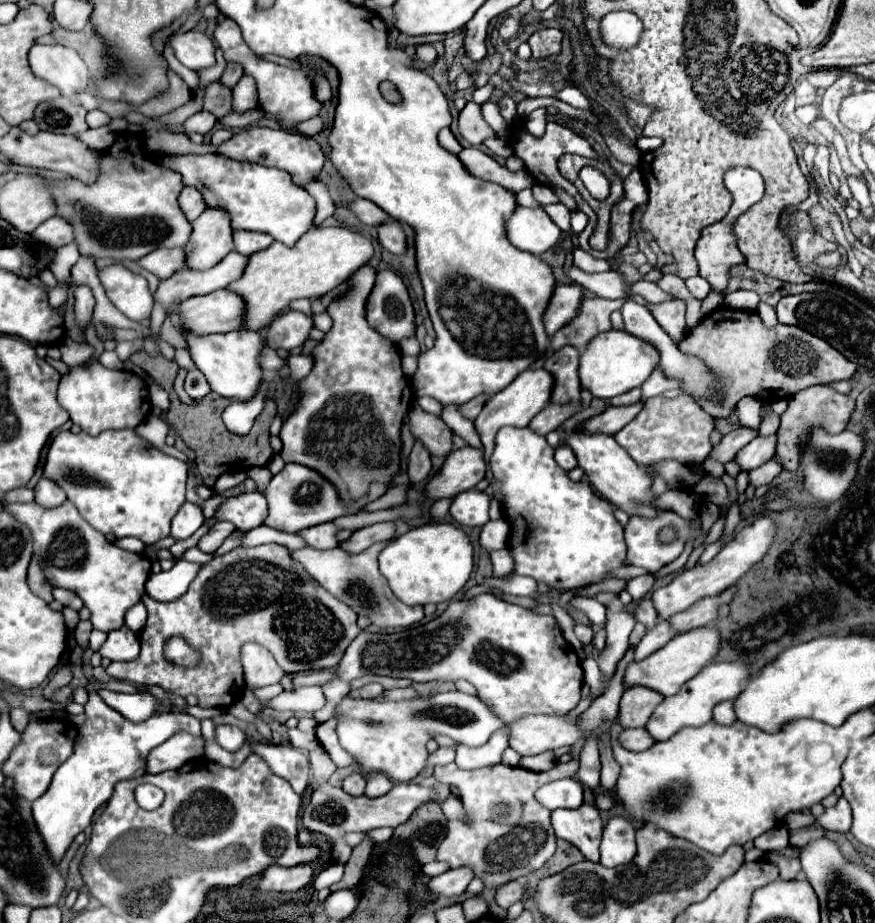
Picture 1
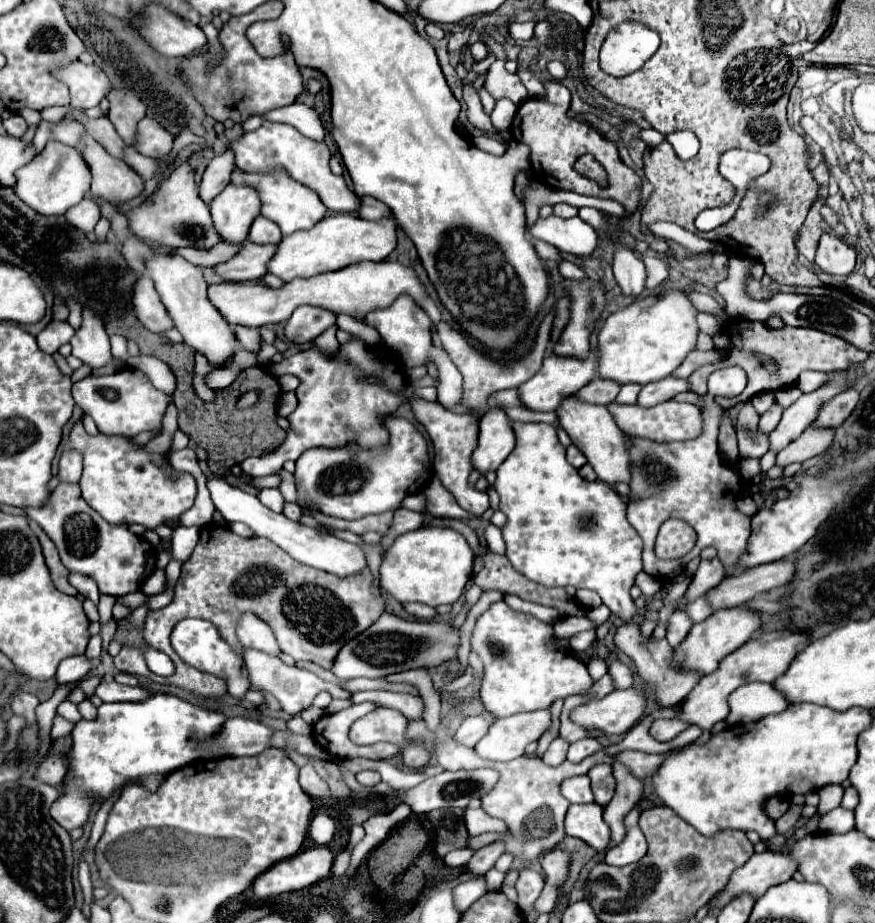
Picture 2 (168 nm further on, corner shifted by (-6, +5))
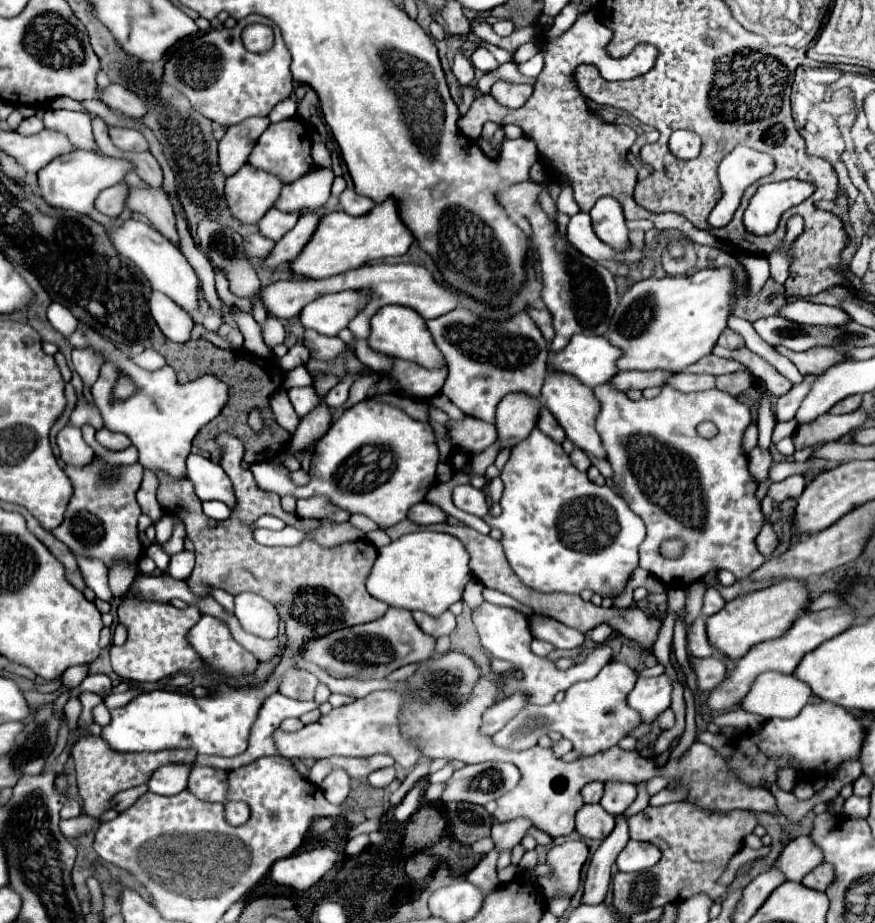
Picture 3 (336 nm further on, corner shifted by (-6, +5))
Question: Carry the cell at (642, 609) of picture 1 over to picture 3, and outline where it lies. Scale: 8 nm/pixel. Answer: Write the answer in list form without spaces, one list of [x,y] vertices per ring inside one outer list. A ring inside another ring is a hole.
[[[699,616],[688,627],[687,635],[687,649],[692,656],[695,657],[709,657],[712,654],[712,648],[708,646],[706,640],[706,618]]]

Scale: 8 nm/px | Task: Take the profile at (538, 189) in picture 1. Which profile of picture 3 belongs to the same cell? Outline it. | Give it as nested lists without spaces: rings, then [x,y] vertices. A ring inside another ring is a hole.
[[[600,198],[594,208],[590,210],[592,226],[596,236],[608,244],[614,252],[622,254],[628,248],[628,228],[624,224],[624,214],[620,202],[616,198]]]

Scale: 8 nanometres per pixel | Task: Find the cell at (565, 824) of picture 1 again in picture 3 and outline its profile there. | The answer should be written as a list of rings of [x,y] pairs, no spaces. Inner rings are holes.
[[[584,804],[576,812],[576,832],[582,838],[604,840],[614,828],[614,816],[604,812],[600,804]]]

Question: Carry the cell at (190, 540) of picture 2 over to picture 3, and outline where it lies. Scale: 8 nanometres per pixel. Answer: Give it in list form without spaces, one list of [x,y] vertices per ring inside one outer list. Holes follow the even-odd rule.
[[[182,550],[182,552],[170,556],[168,574],[170,574],[172,578],[186,580],[186,578],[190,576],[192,568],[194,568],[194,552],[190,552],[190,550]]]

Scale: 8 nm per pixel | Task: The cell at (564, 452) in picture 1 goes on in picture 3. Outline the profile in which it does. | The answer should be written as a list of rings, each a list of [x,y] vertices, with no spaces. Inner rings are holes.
[[[574,448],[572,450],[572,454],[570,454],[570,460],[572,460],[572,464],[578,468],[578,470],[582,470],[582,472],[586,472],[588,468],[590,468],[590,458],[582,452],[582,450],[578,450],[578,448]]]

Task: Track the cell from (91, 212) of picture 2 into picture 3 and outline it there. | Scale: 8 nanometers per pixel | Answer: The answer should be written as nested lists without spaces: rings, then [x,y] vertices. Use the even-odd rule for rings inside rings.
[[[116,184],[102,190],[94,202],[94,208],[106,216],[116,218],[124,210],[124,198],[128,194],[128,184]]]

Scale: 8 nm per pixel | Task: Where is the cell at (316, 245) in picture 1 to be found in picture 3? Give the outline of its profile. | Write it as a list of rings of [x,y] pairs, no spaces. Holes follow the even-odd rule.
[[[390,198],[390,200],[376,204],[374,210],[370,210],[370,214],[366,216],[354,218],[346,212],[332,212],[324,216],[318,222],[310,242],[302,248],[302,252],[294,260],[288,262],[288,268],[294,276],[328,278],[328,276],[358,268],[372,260],[382,260],[388,256],[402,256],[408,252],[412,240],[414,238],[410,230],[406,230],[402,220],[398,218],[396,202]]]

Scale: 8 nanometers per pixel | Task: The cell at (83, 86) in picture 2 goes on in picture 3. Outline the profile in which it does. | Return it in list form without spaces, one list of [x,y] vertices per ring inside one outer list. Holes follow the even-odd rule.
[[[108,84],[106,88],[98,86],[96,92],[96,98],[100,102],[110,106],[112,110],[126,114],[128,118],[142,118],[146,114],[142,100],[138,100],[138,96],[134,96],[130,90],[124,90],[124,86],[120,84]]]

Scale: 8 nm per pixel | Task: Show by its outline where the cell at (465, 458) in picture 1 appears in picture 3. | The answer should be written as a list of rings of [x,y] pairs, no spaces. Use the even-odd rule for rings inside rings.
[[[508,394],[496,406],[496,442],[502,450],[514,448],[522,442],[532,428],[536,426],[540,402],[536,398],[528,398],[524,394]]]

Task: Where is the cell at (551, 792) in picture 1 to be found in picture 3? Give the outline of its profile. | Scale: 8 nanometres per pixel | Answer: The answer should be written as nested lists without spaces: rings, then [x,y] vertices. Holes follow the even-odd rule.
[[[590,782],[582,788],[582,798],[586,804],[596,804],[602,798],[602,782]]]

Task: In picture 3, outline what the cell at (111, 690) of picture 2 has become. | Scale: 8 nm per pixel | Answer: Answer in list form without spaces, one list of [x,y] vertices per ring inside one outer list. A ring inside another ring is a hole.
[[[94,674],[94,676],[86,676],[86,680],[80,684],[80,688],[76,688],[72,694],[78,694],[82,690],[88,692],[96,692],[100,696],[108,696],[112,692],[112,682],[106,674]]]

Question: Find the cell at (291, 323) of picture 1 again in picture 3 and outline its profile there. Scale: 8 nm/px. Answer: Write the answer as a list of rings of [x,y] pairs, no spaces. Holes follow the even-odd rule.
[[[336,292],[320,296],[318,300],[306,304],[300,312],[300,322],[308,330],[316,330],[324,336],[336,336],[348,326],[350,318],[368,302],[368,292]]]

